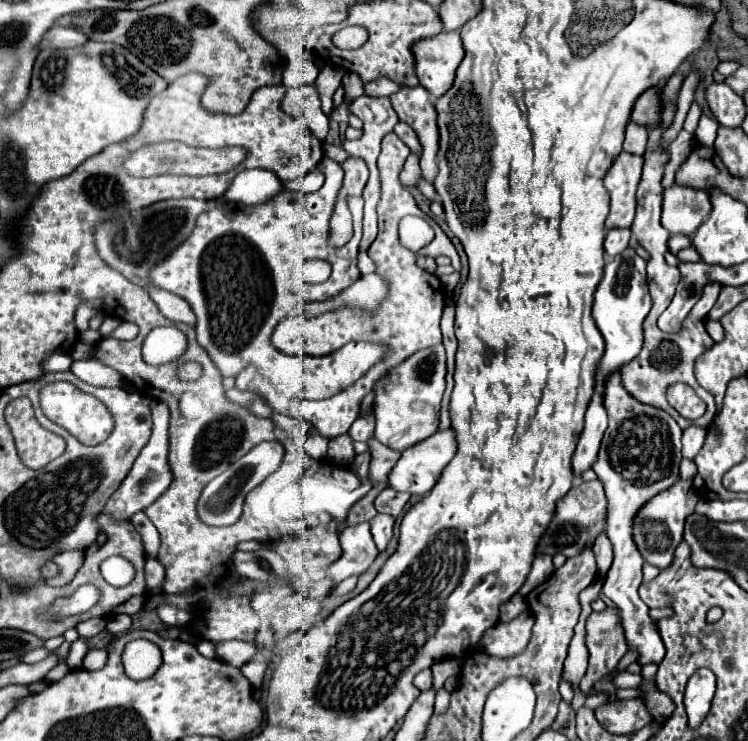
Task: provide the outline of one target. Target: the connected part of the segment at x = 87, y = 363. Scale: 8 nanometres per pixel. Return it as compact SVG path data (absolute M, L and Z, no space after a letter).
M94 358L74 362L70 372L76 378L80 378L92 386L122 386L124 384L124 378L116 370L104 366L102 362L96 362Z

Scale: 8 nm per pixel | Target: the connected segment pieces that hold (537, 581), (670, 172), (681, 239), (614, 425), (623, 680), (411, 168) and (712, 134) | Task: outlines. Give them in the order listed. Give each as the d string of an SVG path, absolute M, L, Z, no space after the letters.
M540 554L534 564L532 564L532 572L528 574L528 580L526 584L520 588L520 594L522 596L528 596L536 586L540 586L550 574L554 572L554 566L552 566L552 556L550 554Z
M682 130L682 132L678 134L678 138L668 146L670 160L668 160L666 168L664 168L664 180L662 180L664 188L668 188L668 186L674 184L674 174L676 174L676 170L682 166L682 162L688 158L688 154L694 150L694 146L696 146L694 136L688 134L686 130Z
M670 236L670 240L668 240L668 250L672 254L678 254L686 246L690 246L690 238L688 236Z
M620 372L612 374L612 378L604 382L604 404L608 410L610 426L602 438L602 446L596 462L592 464L592 470L604 484L608 498L606 534L614 546L614 562L608 570L602 592L618 606L626 640L630 648L640 652L640 664L660 664L664 658L664 642L660 638L656 620L652 620L648 614L650 608L638 596L638 586L642 584L644 558L640 550L636 550L632 538L632 522L640 512L640 506L644 506L644 502L648 502L662 490L668 490L680 480L678 466L682 460L682 428L668 412L642 404L636 398L630 398L628 390L624 390L620 382Z
M630 672L614 674L612 680L618 688L638 688L642 684L642 676L640 674L630 674Z
M410 154L410 158L404 164L404 170L400 174L400 182L404 186L412 186L414 188L414 186L418 186L420 178L422 178L422 172L420 172L420 166L418 166L418 156Z
M702 114L698 130L696 130L696 140L704 146L712 146L716 140L716 130L718 130L718 122L714 118Z

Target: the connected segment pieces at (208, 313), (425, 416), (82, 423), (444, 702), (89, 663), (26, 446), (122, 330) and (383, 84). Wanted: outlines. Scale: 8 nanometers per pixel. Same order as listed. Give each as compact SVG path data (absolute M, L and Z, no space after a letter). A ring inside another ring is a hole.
M328 156L320 162L320 170L326 182L314 194L282 190L266 204L244 206L226 202L226 206L204 212L188 240L150 272L156 286L174 292L192 306L198 318L198 344L208 350L224 376L236 376L242 368L254 364L262 376L270 378L278 392L306 400L322 400L342 392L360 380L388 352L386 344L352 342L326 356L286 356L270 342L276 324L294 308L308 302L330 300L360 278L356 258L362 238L362 216L354 216L354 234L350 242L340 248L328 242L330 218L342 188L344 170ZM288 250L296 252L302 260L320 258L330 262L330 278L320 284L284 286L284 274L274 270L274 254L278 256L278 252Z
M426 348L402 362L384 380L374 386L374 416L376 440L392 450L404 452L406 448L426 440L438 430L440 400L446 388L446 354L444 348Z
M56 382L44 386L40 391L40 405L44 414L52 422L56 422L58 426L64 426L68 432L72 432L84 444L104 442L108 438L108 434L112 432L112 426L114 426L110 410L98 398L78 390L76 386L72 386L68 382Z
M440 688L440 690L436 692L436 706L434 706L434 712L436 712L436 714L444 714L444 712L448 710L448 704L450 704L450 694L448 694L448 690Z
M88 650L86 658L84 658L84 668L86 670L100 670L108 660L108 652L106 650Z
M16 398L6 406L6 422L14 434L22 462L30 468L44 468L66 448L62 437L38 424L28 398Z
M122 322L122 326L112 332L114 338L124 338L124 340L132 340L136 334L138 334L138 326L136 324L128 324L128 322Z
M378 78L366 84L366 94L368 96L392 96L396 90L400 90L400 84L388 80L388 78Z

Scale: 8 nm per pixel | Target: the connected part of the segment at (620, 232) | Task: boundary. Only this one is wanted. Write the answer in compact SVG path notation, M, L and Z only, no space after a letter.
M626 228L608 230L606 240L604 240L606 256L608 256L608 258L614 258L614 256L618 256L620 252L624 252L626 246L628 246L628 240L630 240L630 230L626 230Z

